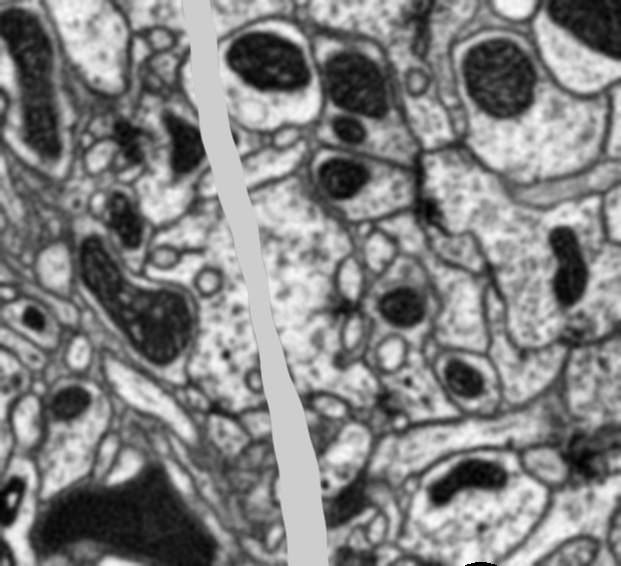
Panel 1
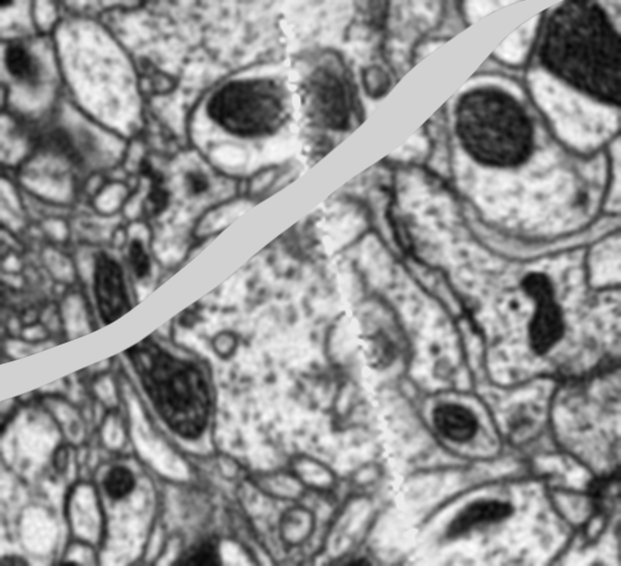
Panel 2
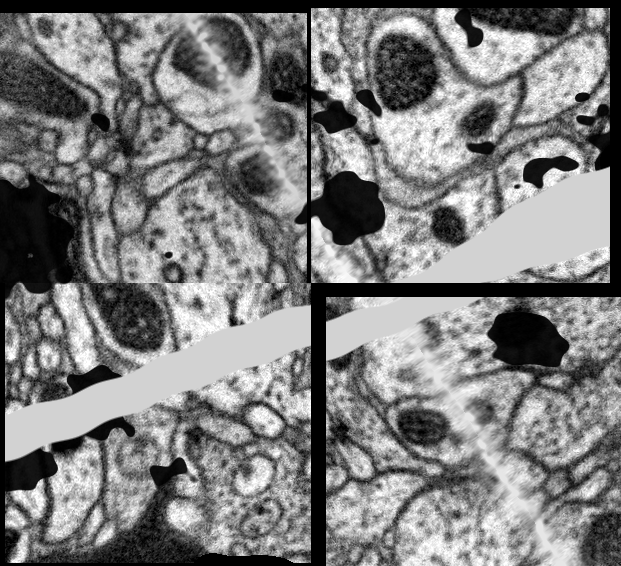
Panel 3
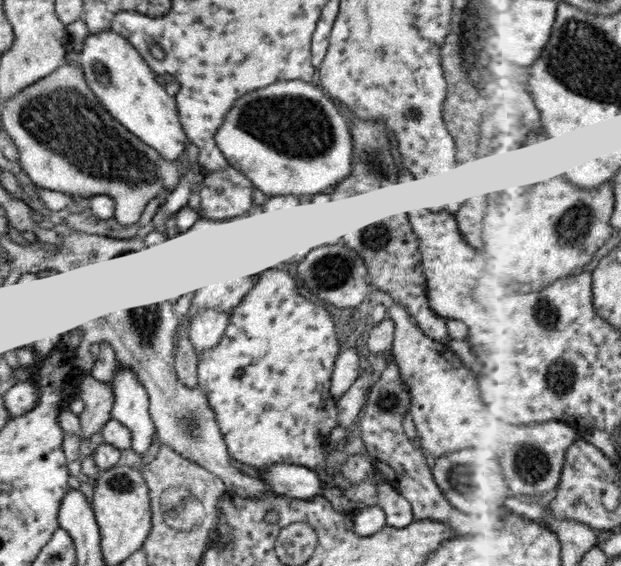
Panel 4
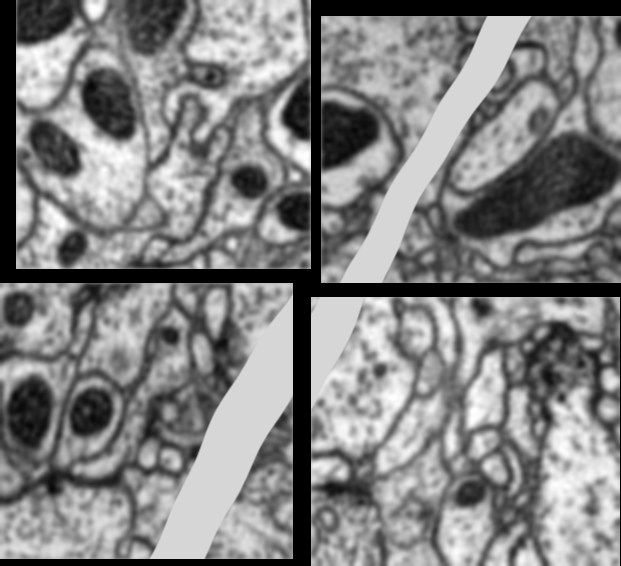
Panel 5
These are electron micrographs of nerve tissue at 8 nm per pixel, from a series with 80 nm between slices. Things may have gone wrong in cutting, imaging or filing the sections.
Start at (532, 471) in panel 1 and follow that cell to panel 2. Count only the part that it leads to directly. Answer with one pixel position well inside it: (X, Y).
(577, 509)

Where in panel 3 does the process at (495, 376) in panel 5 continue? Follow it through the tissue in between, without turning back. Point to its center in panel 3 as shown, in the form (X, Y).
(66, 296)

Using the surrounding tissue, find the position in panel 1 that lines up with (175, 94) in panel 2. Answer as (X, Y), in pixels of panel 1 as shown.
(167, 49)

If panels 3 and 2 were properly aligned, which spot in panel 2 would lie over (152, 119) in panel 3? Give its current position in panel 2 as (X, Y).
(189, 171)

